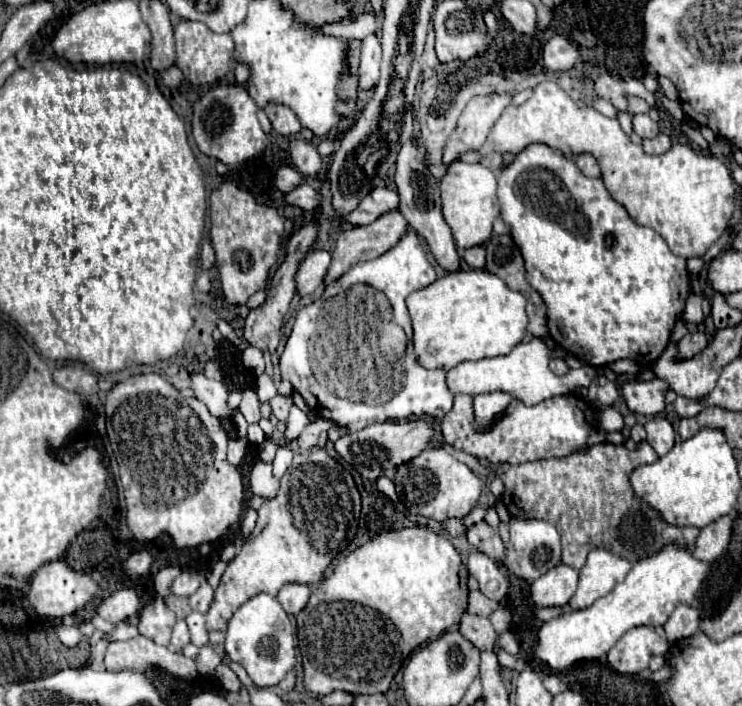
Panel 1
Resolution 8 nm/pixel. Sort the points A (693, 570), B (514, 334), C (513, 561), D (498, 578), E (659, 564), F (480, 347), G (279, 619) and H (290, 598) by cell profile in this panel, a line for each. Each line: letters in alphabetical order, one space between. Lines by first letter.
A E
B F
C
D
G
H

